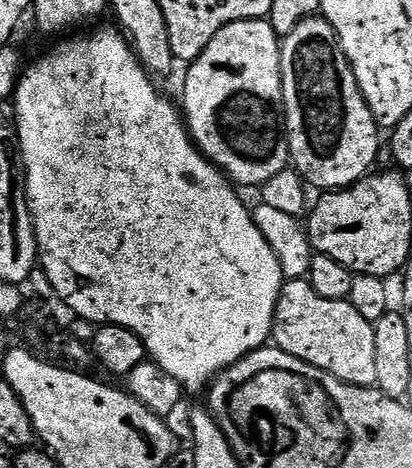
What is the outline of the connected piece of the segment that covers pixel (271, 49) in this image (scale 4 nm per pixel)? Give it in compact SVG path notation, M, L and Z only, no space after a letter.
M268 19L244 20L223 26L223 30L211 38L207 50L203 50L203 54L199 54L199 58L192 61L188 68L183 118L194 144L208 160L217 165L234 185L253 190L260 189L261 185L275 178L275 174L290 167L281 77L281 40L277 31L269 25Z

